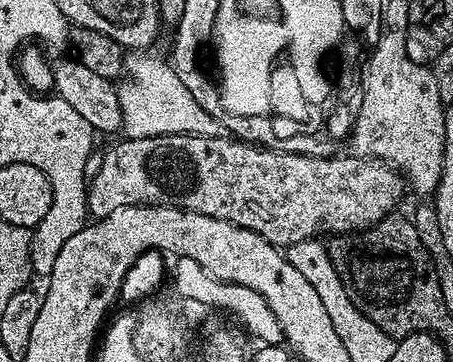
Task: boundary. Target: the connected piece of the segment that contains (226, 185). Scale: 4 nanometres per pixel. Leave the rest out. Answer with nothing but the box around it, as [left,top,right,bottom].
[87,134,407,248]

